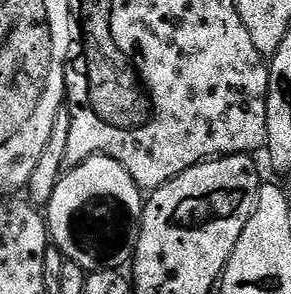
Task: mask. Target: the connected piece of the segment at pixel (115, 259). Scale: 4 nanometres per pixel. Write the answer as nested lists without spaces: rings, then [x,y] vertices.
[[[90,156],[84,164],[64,171],[57,182],[57,190],[53,190],[53,198],[45,206],[50,243],[60,248],[70,263],[81,266],[88,274],[101,270],[117,272],[126,269],[135,259],[144,203],[145,196],[139,185],[133,182],[131,175],[117,161],[108,156]]]

